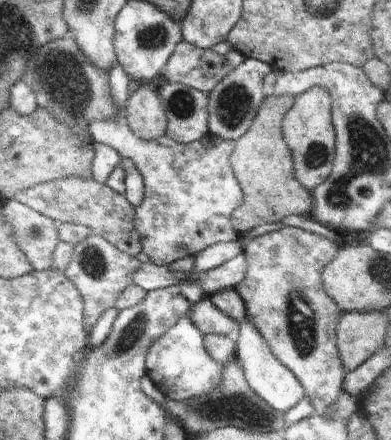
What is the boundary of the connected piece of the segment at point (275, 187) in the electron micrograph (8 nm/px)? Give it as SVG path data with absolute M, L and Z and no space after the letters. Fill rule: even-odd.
M271 96L271 98L265 98L263 104L271 104L271 106L258 108L251 128L247 130L247 134L243 134L243 138L239 138L235 142L235 150L233 150L233 154L230 154L231 168L245 194L243 206L239 206L231 214L232 225L235 226L235 232L238 234L247 232L253 226L263 223L265 210L269 216L269 208L271 208L269 200L273 202L273 206L289 206L289 214L301 212L302 215L307 215L312 205L309 191L304 189L293 176L292 154L285 139L281 136L281 120L283 120L285 112L293 106L293 98L291 96Z

